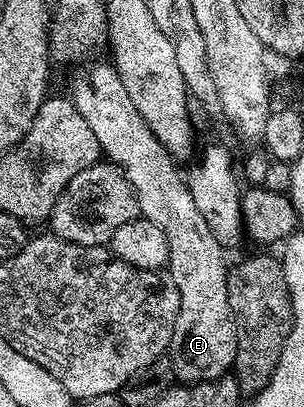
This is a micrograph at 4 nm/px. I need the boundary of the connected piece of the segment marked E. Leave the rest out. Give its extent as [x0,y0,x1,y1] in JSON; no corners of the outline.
[70,62,236,384]

